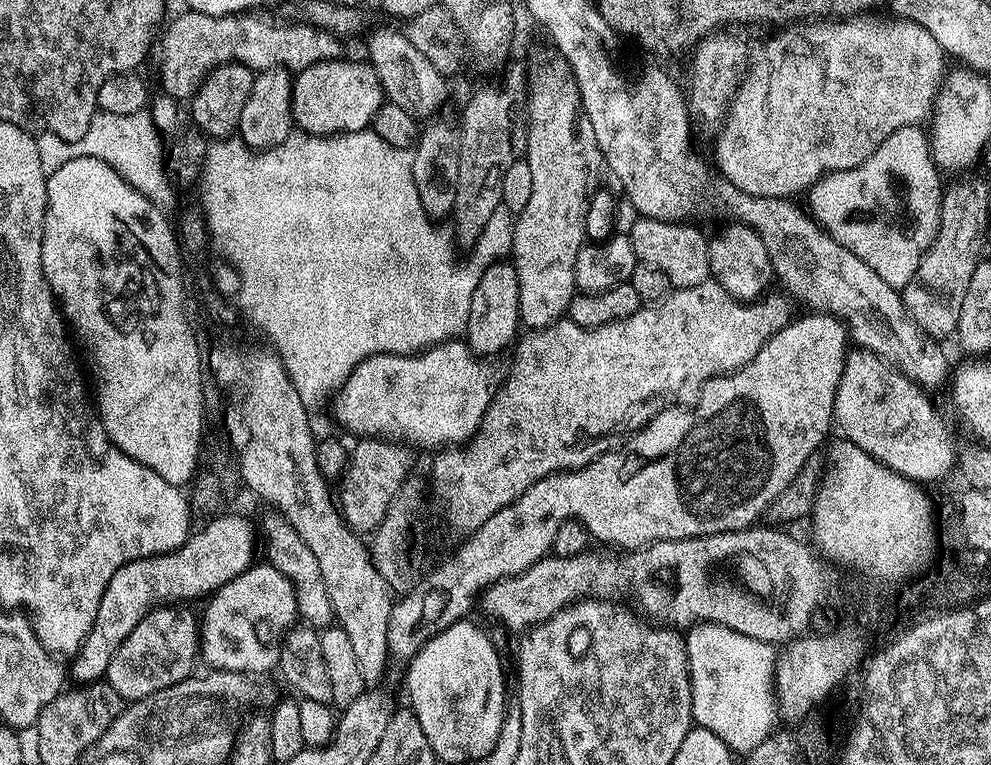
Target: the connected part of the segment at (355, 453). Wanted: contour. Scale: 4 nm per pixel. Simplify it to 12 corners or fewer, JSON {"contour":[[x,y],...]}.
{"contour":[[364,438],[338,484],[353,532],[376,531],[410,479],[413,453]]}

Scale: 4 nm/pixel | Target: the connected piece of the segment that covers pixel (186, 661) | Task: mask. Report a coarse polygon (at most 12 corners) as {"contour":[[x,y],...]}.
{"contour":[[153,608],[106,682],[141,700],[193,675],[198,620]]}

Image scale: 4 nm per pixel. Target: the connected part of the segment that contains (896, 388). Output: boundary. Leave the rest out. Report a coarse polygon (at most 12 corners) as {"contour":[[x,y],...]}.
{"contour":[[849,351],[832,414],[843,439],[917,482],[956,467],[927,391]]}

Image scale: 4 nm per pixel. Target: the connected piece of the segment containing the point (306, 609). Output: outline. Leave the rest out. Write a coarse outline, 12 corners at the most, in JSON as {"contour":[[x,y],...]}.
{"contour":[[279,510],[258,536],[267,563],[296,588],[298,612],[323,630],[334,613],[310,546]]}

